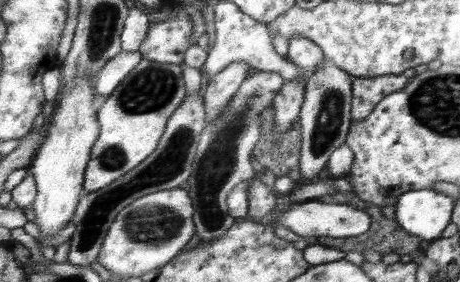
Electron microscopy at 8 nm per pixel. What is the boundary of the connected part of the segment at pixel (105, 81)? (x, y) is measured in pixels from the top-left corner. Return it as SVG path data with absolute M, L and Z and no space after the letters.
M120 51L114 55L102 67L102 70L94 77L92 82L96 87L96 93L105 99L125 79L125 76L141 61L142 53L137 51Z

